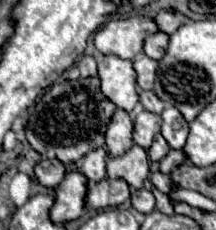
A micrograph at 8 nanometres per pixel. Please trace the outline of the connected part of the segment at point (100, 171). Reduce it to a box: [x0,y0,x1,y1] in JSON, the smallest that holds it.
[76,149,108,183]

